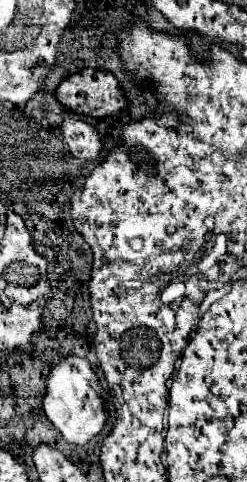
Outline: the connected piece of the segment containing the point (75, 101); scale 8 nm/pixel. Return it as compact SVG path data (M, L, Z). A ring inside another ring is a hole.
M84 69L66 77L56 89L58 101L78 115L108 117L126 109L120 81L108 71Z

